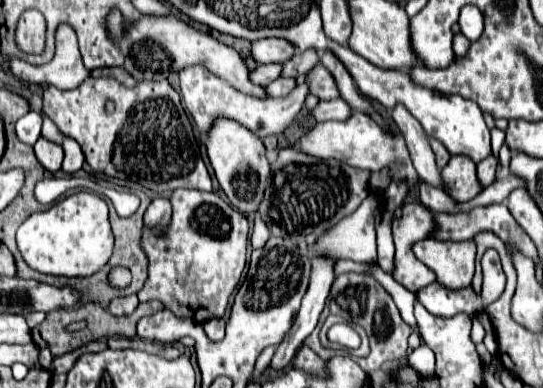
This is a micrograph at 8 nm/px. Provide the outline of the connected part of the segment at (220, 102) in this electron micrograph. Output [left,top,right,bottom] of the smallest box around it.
[178,65,310,139]

